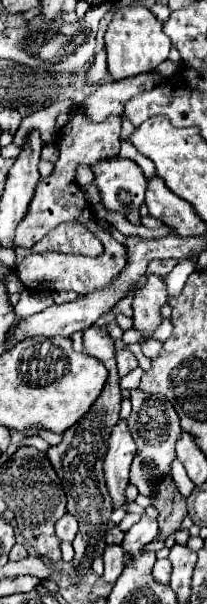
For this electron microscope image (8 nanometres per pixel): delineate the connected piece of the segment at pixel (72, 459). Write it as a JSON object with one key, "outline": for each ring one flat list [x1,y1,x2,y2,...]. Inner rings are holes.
{"outline":[[89,327,83,331,83,351,103,361,103,365,109,371,107,383,101,395,97,397,97,401,91,405,91,409,63,433,63,441,55,447,49,447,47,451,47,457,51,459,51,465,59,475,63,483,63,491,67,495,67,511,79,519,79,533,73,541,73,549,75,549,73,569,71,569,73,581,85,575,91,569,93,557,101,555,105,549,105,531,113,509,111,509,111,497,107,495,107,487,103,483,103,455,107,453,107,435,117,425,119,409,121,409,121,391,119,391,119,377,115,367,115,341,109,337,107,331,99,327]]}

